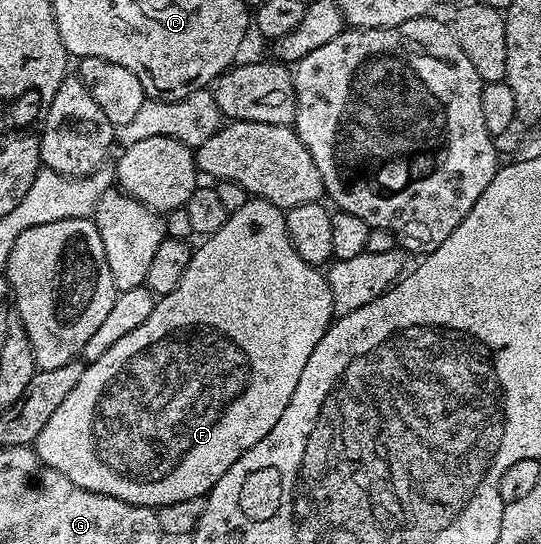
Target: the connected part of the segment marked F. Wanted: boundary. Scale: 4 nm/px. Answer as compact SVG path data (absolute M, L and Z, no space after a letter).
M248 199L240 211L227 216L224 227L220 231L209 234L202 246L195 248L190 255L188 271L184 271L184 279L180 279L180 287L161 298L155 304L152 315L136 327L124 339L108 347L100 359L89 362L80 375L80 383L72 387L72 392L56 407L52 419L44 423L44 431L34 440L32 446L39 459L48 467L60 471L60 475L68 475L76 487L84 487L93 493L115 497L133 505L148 505L161 507L180 503L184 499L193 497L205 498L210 489L272 427L276 427L276 419L284 415L284 407L292 399L292 391L296 391L296 383L300 383L300 374L308 363L308 355L312 355L316 343L325 335L326 329L335 320L336 314L332 303L332 291L326 282L325 272L319 266L304 263L290 241L286 215L283 210L276 208L272 203L261 199Z

